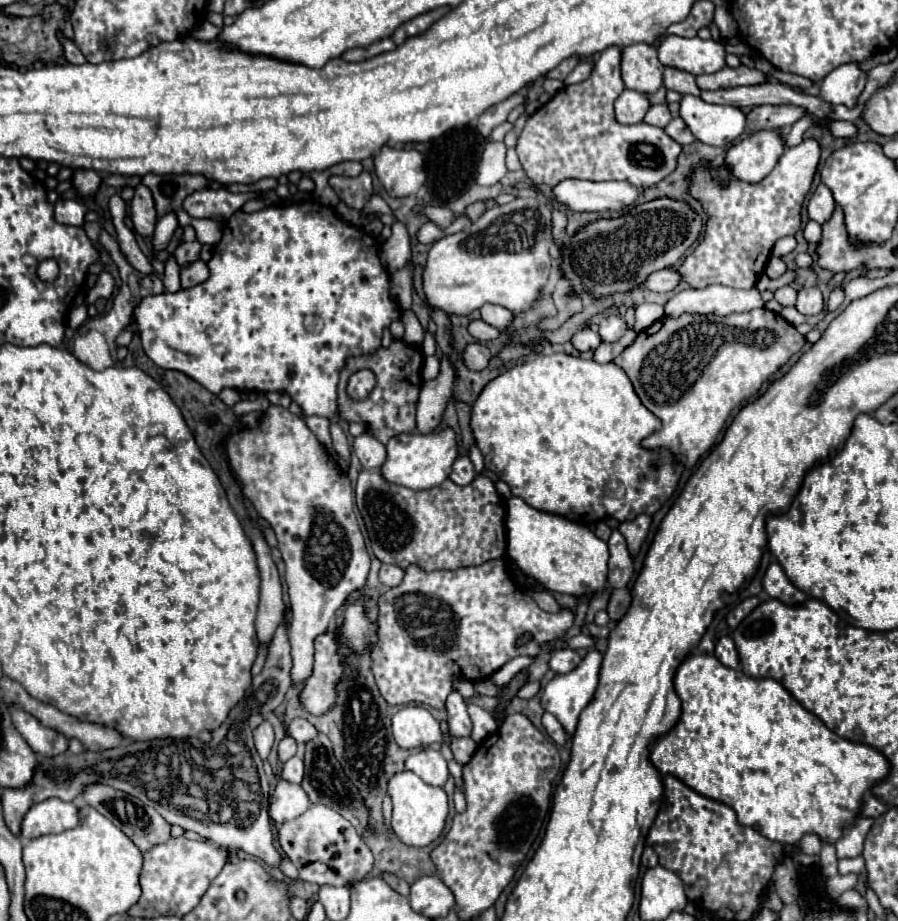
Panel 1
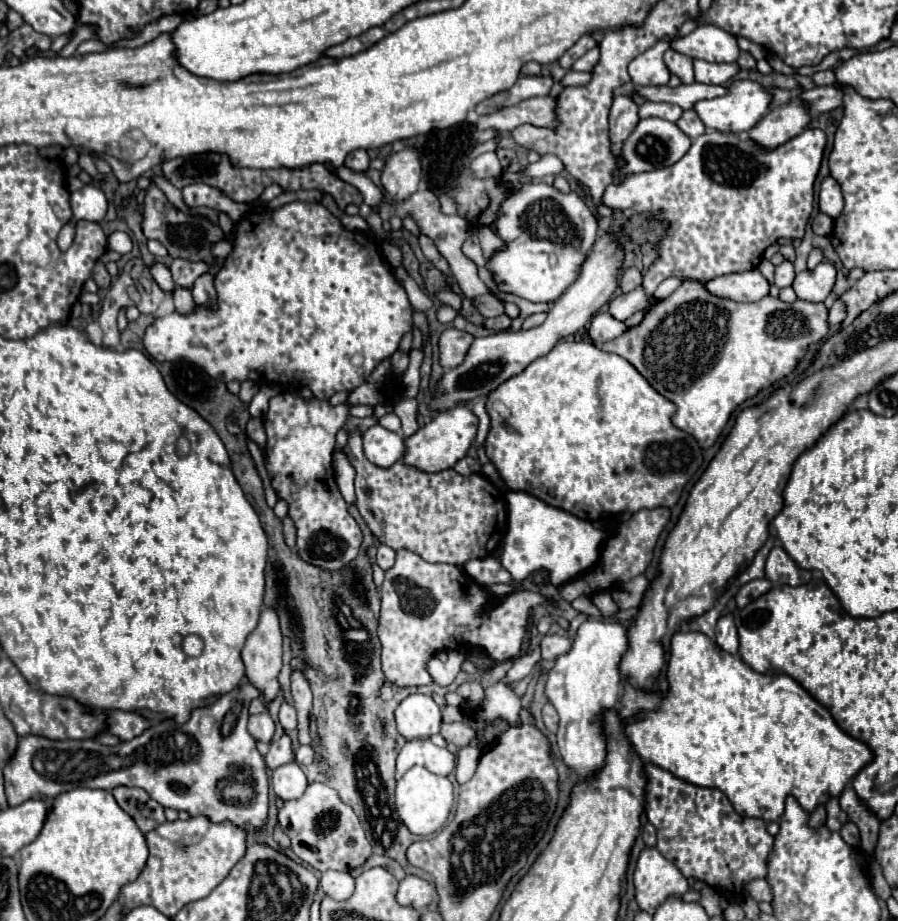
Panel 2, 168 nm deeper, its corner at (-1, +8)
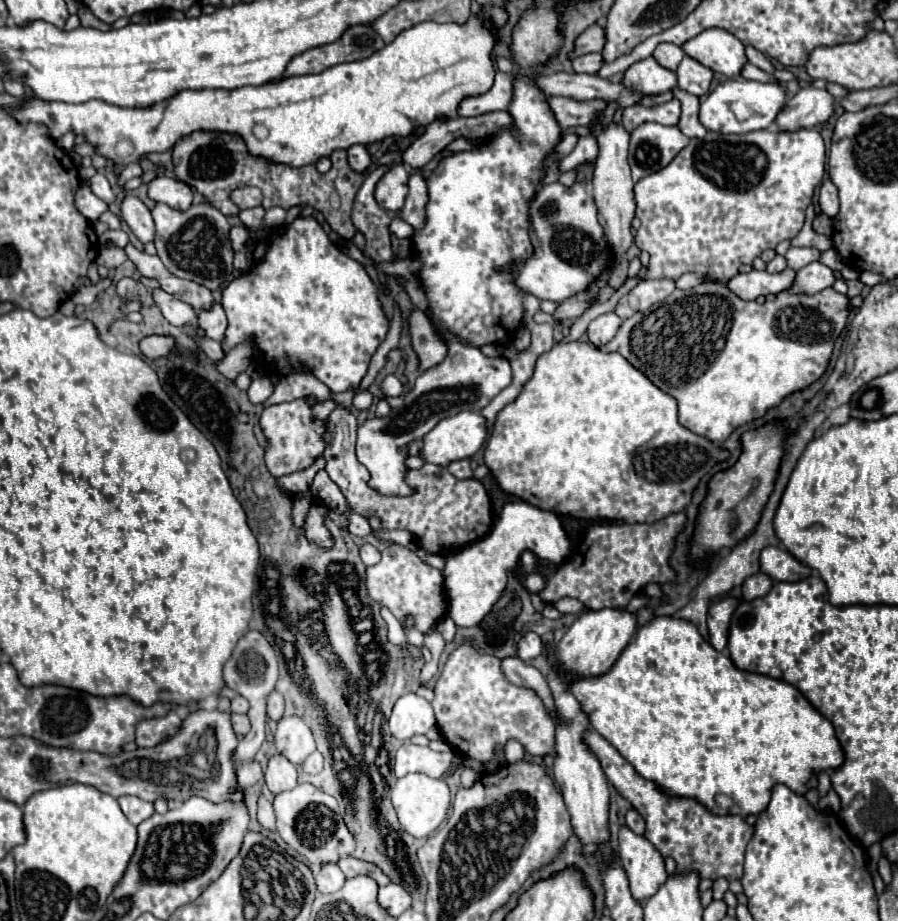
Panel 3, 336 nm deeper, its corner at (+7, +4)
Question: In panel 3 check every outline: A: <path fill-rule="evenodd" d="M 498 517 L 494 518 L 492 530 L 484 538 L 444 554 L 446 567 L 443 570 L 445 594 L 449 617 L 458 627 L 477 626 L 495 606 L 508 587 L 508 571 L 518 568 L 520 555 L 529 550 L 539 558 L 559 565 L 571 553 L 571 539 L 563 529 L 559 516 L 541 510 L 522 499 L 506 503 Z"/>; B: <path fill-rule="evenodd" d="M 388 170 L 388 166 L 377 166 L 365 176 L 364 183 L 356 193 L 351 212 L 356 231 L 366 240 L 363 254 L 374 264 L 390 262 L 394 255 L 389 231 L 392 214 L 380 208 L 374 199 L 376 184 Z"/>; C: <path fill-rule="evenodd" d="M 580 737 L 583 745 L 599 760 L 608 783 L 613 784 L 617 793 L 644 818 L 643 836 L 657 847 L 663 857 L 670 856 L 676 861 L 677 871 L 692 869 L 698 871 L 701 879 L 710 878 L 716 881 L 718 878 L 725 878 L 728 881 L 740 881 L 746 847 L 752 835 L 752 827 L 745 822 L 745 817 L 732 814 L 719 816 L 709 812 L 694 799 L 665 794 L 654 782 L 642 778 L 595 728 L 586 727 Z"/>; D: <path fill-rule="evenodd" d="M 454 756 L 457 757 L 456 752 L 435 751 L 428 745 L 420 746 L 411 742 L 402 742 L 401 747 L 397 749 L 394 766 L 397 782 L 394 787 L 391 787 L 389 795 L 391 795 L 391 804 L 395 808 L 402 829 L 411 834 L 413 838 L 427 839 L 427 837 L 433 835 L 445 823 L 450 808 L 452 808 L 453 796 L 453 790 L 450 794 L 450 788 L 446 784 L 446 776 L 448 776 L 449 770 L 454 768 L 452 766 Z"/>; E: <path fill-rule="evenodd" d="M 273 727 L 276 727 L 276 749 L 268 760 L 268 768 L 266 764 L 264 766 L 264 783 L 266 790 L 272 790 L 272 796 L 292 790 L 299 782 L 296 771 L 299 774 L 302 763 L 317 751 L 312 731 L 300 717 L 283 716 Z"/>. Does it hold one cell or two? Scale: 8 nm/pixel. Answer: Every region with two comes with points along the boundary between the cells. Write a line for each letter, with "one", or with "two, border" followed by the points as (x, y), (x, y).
A: one
B: one
C: one
D: two, border (445, 778), (436, 778), (425, 773), (411, 772), (397, 779)
E: two, border (274, 752), (279, 752), (287, 757), (298, 769)

